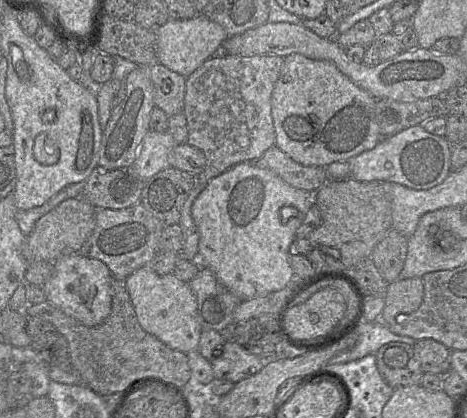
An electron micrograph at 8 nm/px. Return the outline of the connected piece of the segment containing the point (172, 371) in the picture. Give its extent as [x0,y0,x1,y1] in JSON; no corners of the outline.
[25,277,192,396]

